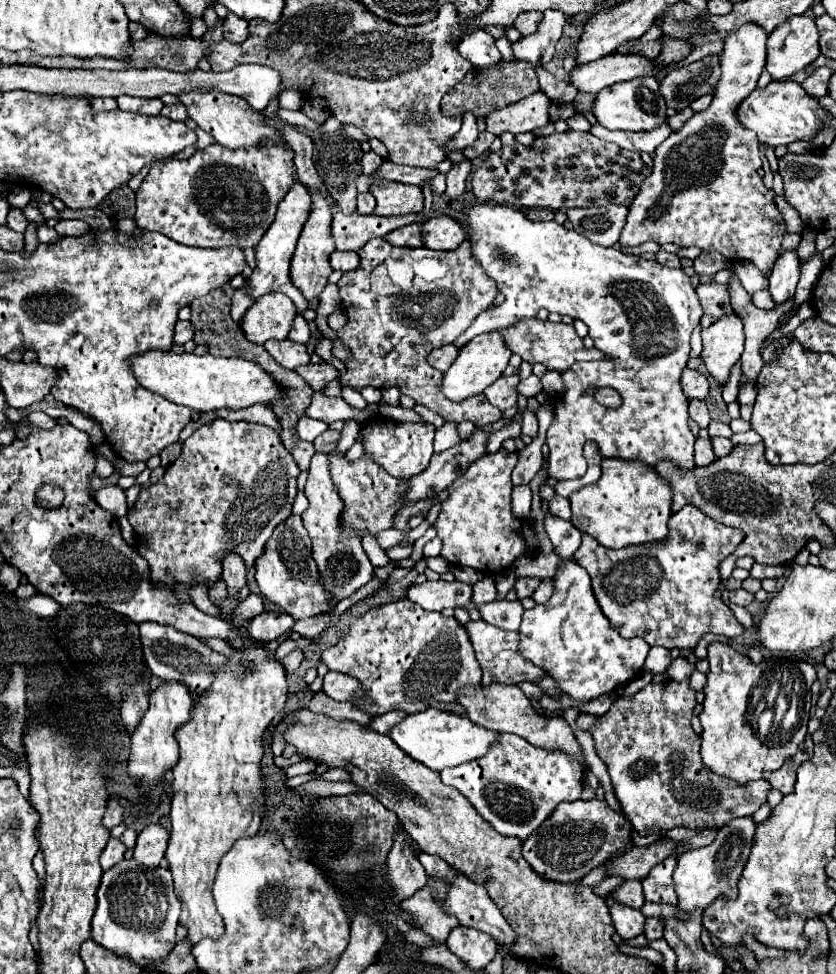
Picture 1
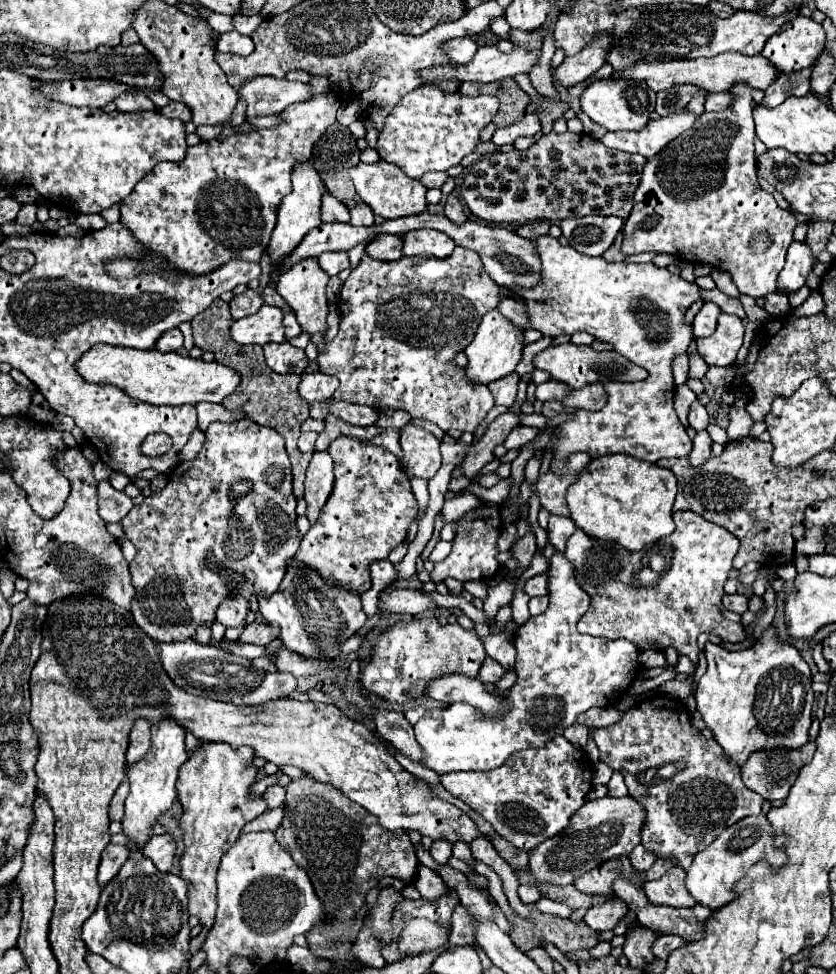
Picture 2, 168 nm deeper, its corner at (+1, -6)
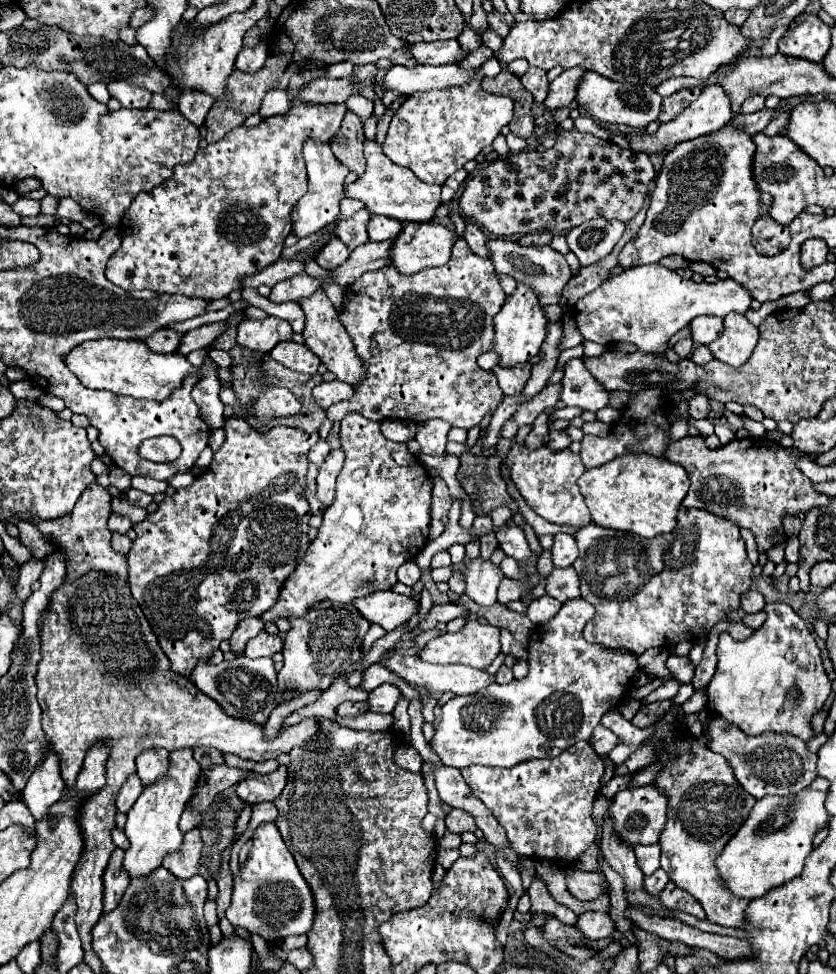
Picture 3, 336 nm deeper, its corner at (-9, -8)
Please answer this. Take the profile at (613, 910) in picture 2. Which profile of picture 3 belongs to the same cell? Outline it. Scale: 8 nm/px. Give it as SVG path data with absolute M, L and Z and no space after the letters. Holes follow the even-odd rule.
M584 912L584 914L580 914L576 928L580 928L584 932L584 936L592 938L592 940L608 938L616 930L612 918L606 912Z

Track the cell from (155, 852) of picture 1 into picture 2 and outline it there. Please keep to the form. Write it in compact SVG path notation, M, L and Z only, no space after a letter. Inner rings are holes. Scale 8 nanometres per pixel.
M170 834L152 836L150 842L142 848L142 854L150 858L160 872L170 872L176 856L176 840Z

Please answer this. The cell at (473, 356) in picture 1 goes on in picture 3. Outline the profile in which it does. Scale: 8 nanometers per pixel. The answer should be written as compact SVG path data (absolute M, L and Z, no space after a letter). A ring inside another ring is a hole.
M518 284L516 292L506 298L502 310L494 316L494 346L492 350L500 356L498 364L504 368L512 368L518 364L526 364L540 352L540 346L546 338L546 318L542 306L536 300L536 294L524 284Z

